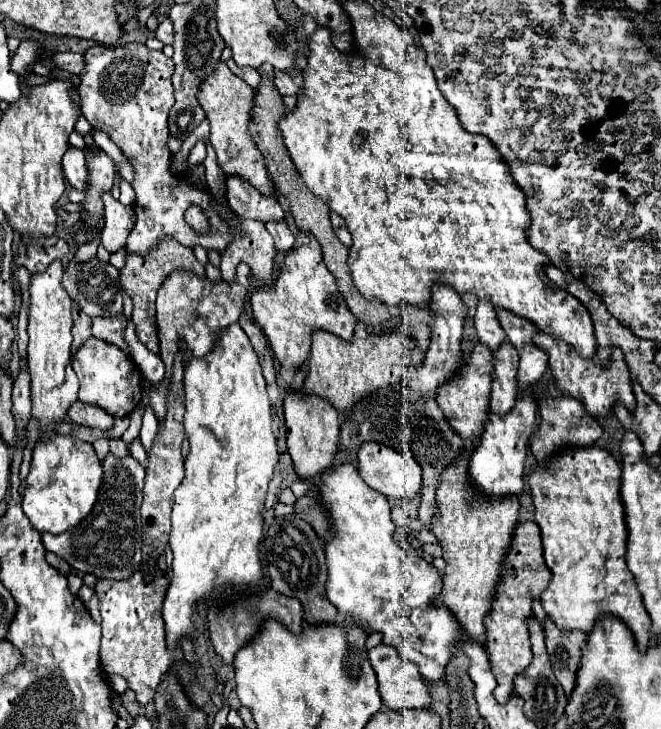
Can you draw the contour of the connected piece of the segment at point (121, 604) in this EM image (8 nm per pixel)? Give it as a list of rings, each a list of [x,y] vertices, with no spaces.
[[[157,569],[156,582],[150,583],[145,583],[143,575],[137,570],[127,581],[99,579],[95,587],[103,617],[101,665],[105,673],[123,675],[129,683],[129,689],[137,695],[137,701],[141,705],[153,701],[161,677],[165,677],[167,669],[175,663],[177,657],[181,657],[179,649],[167,651],[165,647],[165,625],[161,617],[161,607],[169,583],[165,573],[159,569]]]

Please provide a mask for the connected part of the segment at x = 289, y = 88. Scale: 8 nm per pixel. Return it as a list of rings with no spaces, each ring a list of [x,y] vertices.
[[[275,71],[275,83],[277,83],[277,89],[279,89],[281,95],[297,95],[299,93],[297,83],[287,73],[277,73]]]

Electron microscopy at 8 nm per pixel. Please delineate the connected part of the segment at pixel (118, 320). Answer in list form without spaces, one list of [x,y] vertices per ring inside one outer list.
[[[123,313],[117,317],[95,317],[92,319],[92,335],[125,349],[125,341],[123,341],[125,321],[127,319]]]

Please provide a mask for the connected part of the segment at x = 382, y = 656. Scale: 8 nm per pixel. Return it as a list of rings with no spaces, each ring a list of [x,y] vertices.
[[[377,645],[369,649],[369,661],[371,667],[377,673],[377,683],[379,683],[379,693],[383,703],[393,709],[393,711],[403,711],[403,709],[427,709],[431,705],[431,693],[427,687],[427,681],[421,677],[419,667],[397,653],[397,649],[389,645]]]

